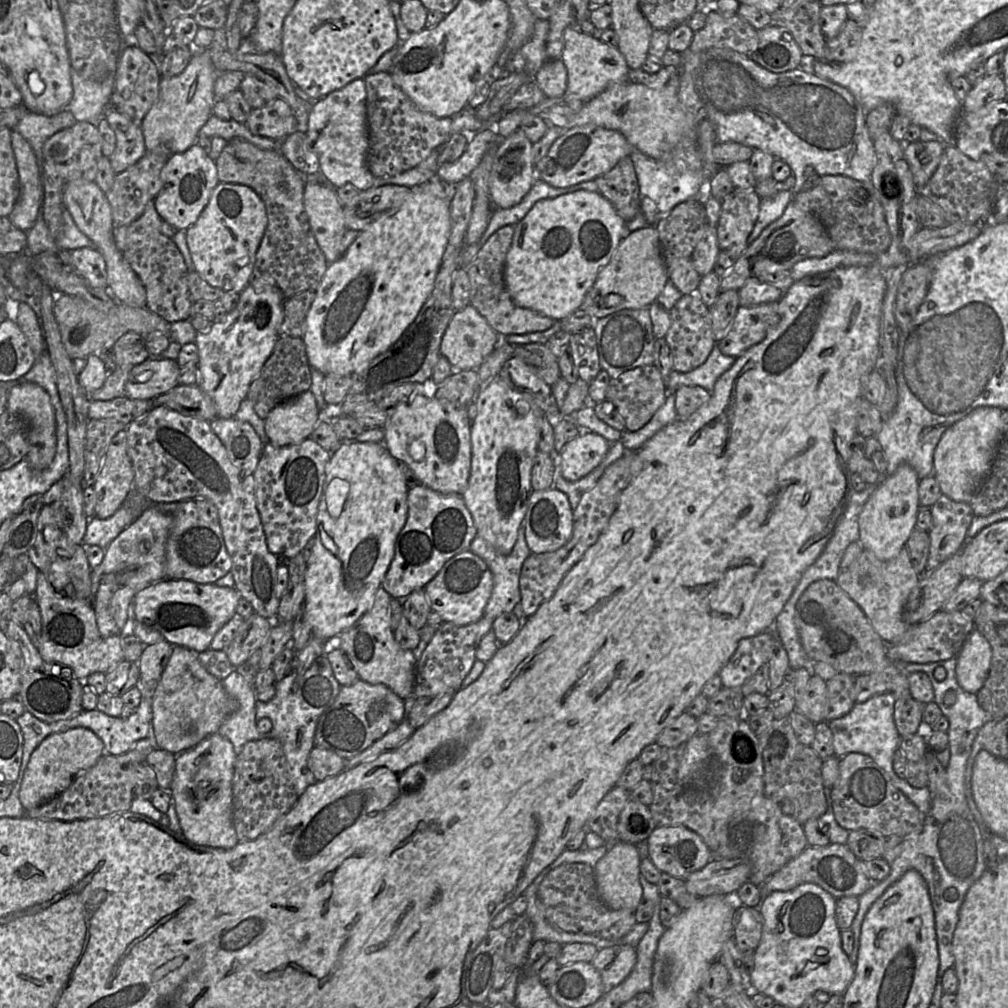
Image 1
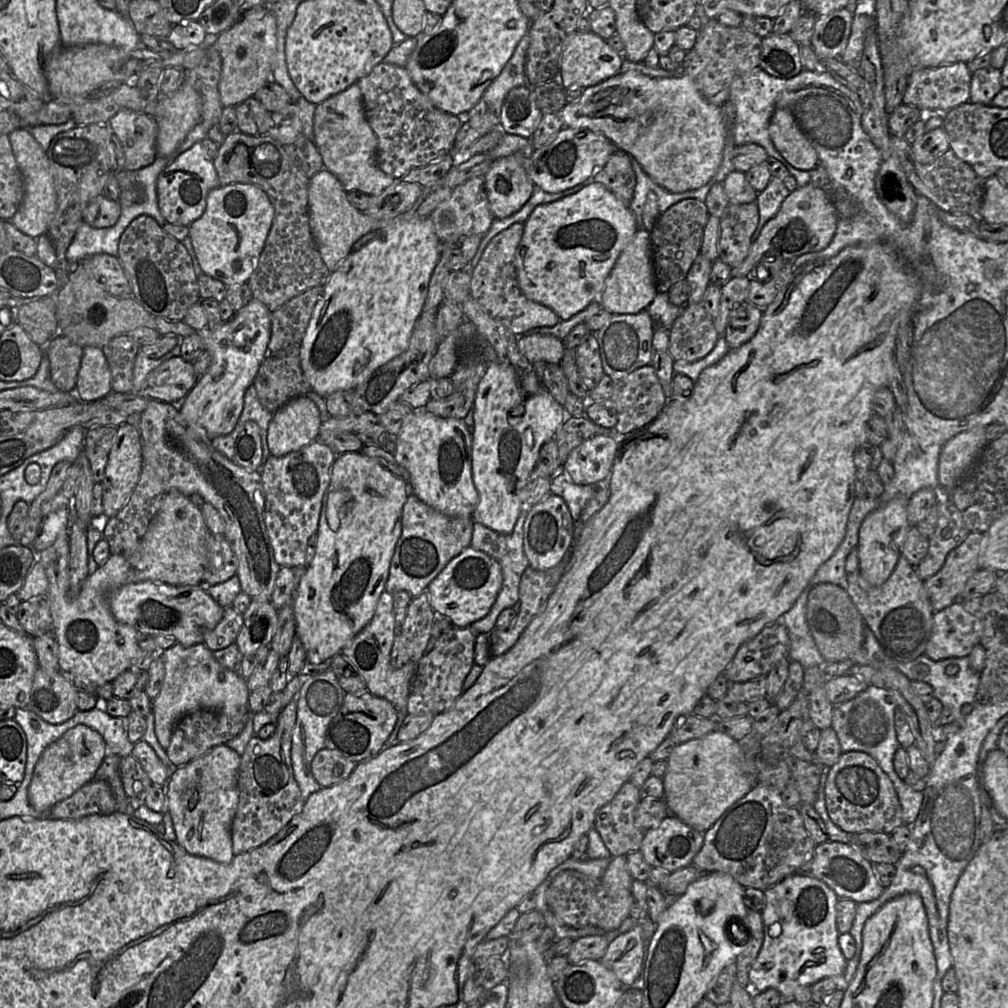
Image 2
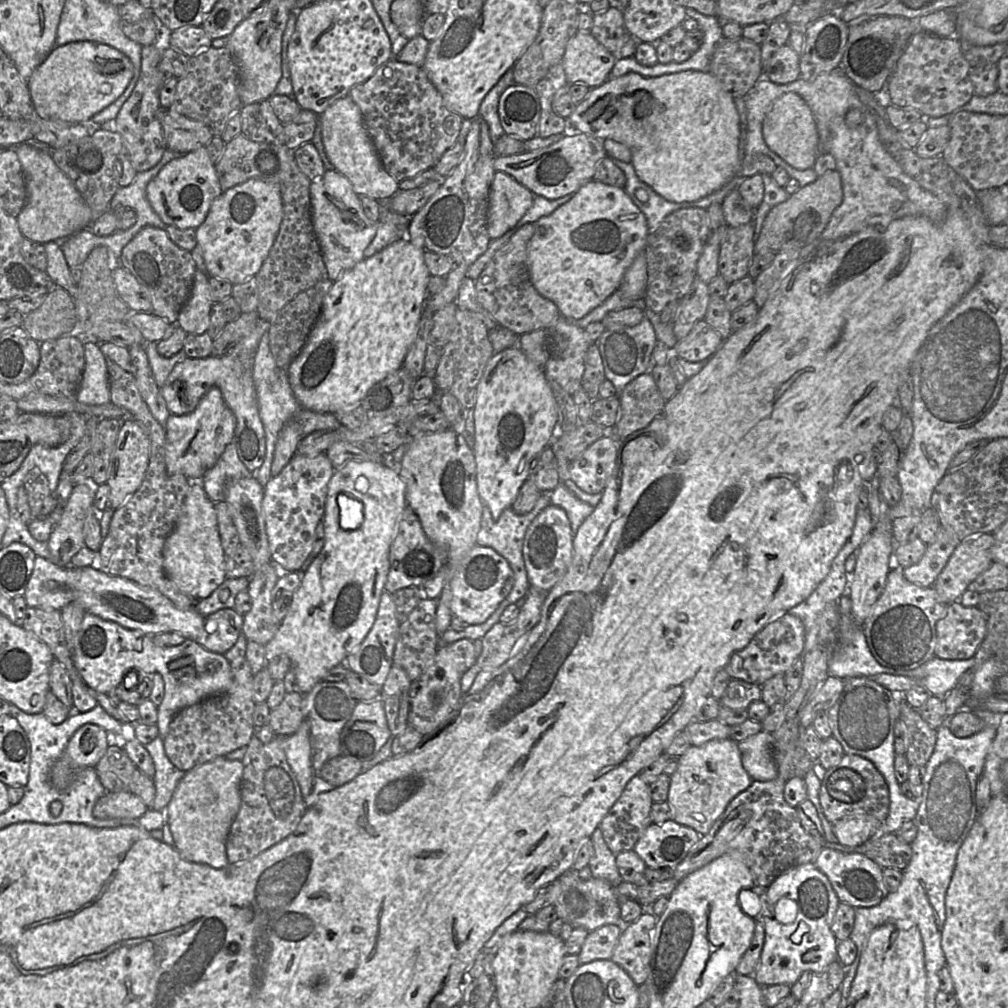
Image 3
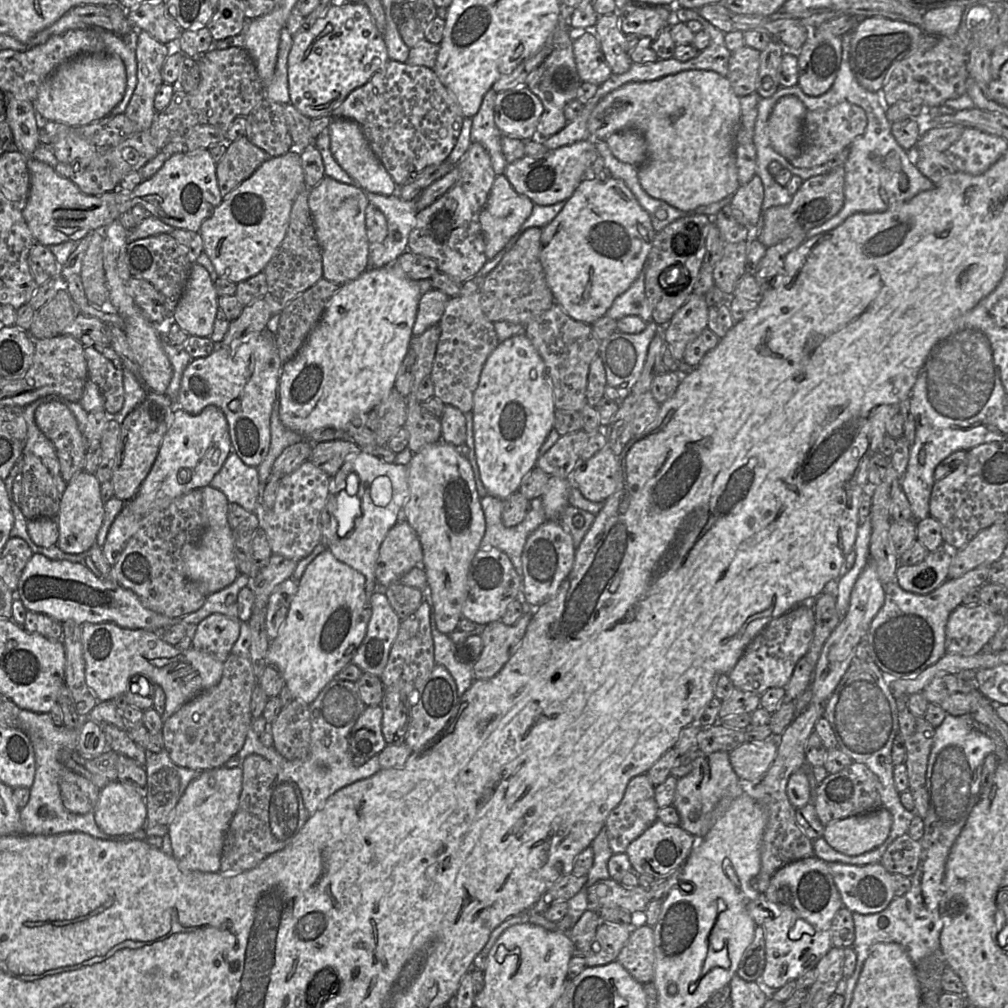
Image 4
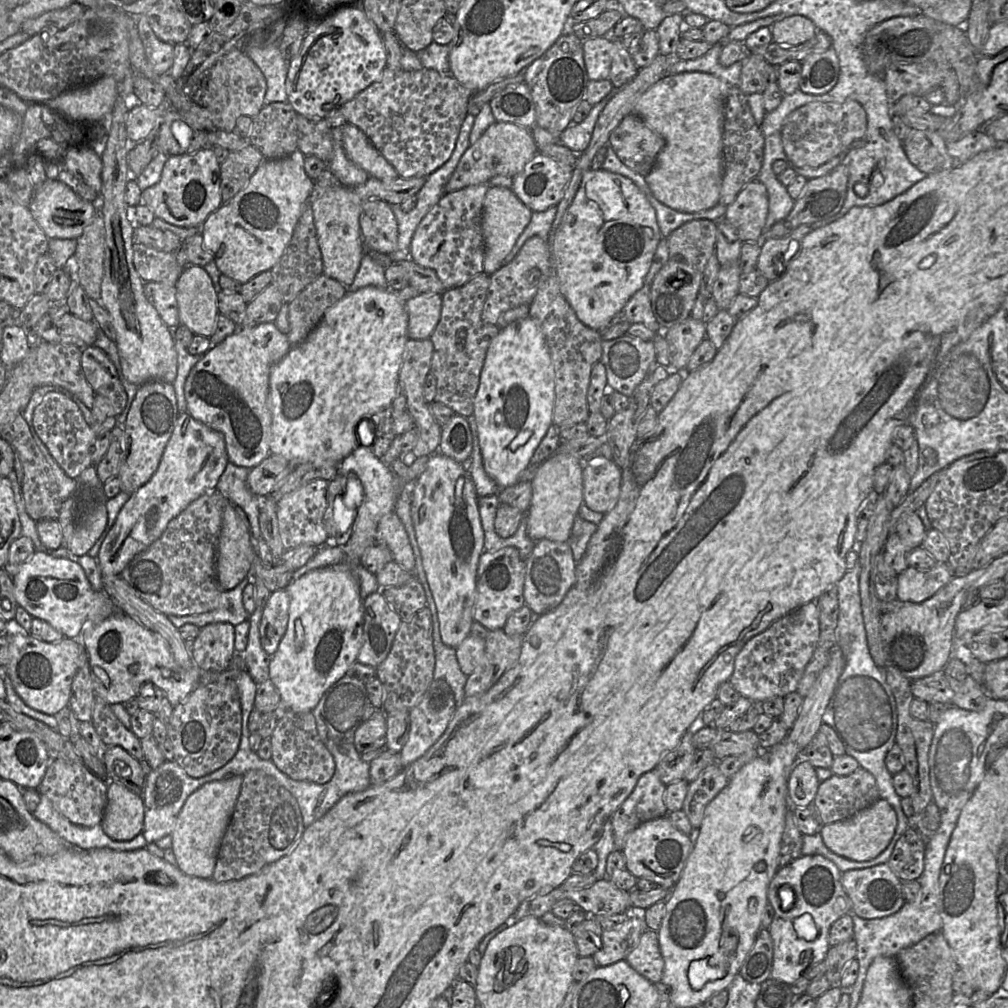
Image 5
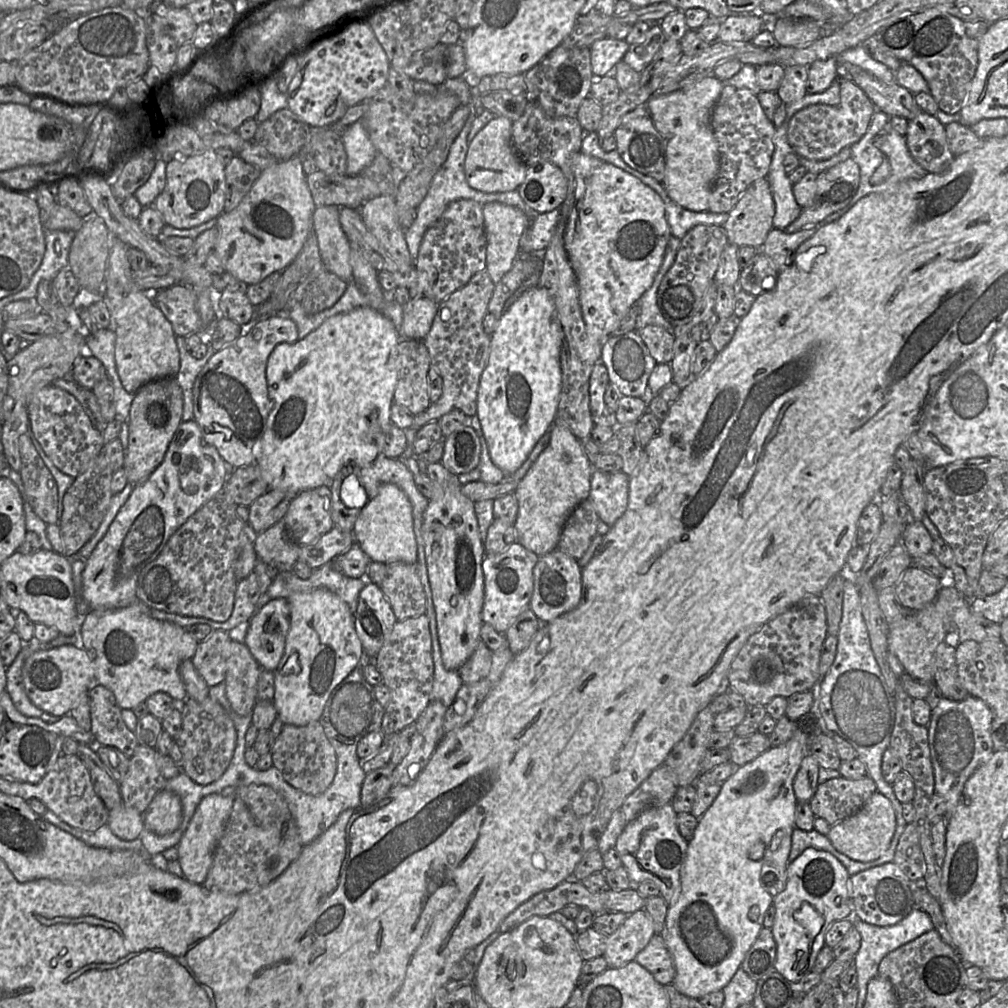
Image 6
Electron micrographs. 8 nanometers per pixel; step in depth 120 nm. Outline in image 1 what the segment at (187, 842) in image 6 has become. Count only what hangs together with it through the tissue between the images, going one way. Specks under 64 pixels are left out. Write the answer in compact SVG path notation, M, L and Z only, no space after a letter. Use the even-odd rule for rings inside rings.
M213 733L190 750L176 755L170 794L175 802L181 833L191 843L218 849L232 849L238 843L233 824L233 776L237 755L232 743Z

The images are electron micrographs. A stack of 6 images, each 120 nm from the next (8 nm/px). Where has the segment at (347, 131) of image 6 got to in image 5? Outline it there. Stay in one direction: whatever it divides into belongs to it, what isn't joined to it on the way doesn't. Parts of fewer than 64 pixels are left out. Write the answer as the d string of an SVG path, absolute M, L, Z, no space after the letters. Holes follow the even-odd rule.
M342 127L332 128L333 156L327 163L329 169L338 181L345 187L354 188L364 184L369 175L346 155L342 141Z

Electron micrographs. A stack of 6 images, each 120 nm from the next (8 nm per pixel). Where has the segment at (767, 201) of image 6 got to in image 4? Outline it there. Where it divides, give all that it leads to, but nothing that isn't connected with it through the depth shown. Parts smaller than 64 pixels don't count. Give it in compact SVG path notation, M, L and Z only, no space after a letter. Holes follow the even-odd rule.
M754 175L745 185L733 194L730 201L732 209L739 209L748 221L749 230L757 225L764 200L764 187L759 176Z

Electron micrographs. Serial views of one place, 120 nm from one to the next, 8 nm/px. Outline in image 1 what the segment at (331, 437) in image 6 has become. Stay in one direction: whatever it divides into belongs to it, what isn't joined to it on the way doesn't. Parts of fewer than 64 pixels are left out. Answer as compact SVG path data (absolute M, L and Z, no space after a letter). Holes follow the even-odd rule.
M437 174L427 182L412 187L401 204L393 207L391 210L381 215L377 220L370 223L365 229L360 231L360 234L349 246L348 250L340 256L338 260L328 264L327 270L316 289L315 299L308 311L305 322L305 332L302 337L306 348L308 363L311 368L317 369L324 375L334 373L351 376L351 374L361 365L367 364L373 358L385 352L411 325L421 307L430 296L434 288L436 276L442 264L442 257L451 230L450 203L454 193L455 187L451 183L440 179Z

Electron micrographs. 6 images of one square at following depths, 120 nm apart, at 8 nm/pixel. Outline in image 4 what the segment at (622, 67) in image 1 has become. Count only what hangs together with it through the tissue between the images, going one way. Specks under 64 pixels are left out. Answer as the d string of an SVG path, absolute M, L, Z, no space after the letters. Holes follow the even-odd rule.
M572 27L570 36L573 39L573 52L580 79L600 86L609 79L612 70L597 35L592 29Z

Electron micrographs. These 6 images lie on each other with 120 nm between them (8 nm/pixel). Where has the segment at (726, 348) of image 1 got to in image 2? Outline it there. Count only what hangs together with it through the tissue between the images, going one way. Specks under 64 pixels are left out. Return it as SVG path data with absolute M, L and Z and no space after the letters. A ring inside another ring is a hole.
M748 301L733 310L723 335L730 349L740 347L755 336L762 315L763 309Z

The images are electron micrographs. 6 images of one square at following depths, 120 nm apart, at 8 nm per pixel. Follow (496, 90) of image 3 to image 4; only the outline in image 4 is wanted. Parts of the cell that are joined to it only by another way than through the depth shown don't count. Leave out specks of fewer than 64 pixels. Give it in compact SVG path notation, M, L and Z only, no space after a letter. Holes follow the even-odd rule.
M492 88L485 94L477 114L471 118L471 143L482 144L491 157L496 175L504 174L507 161L502 152L501 139L504 135L494 120L494 106L497 92Z

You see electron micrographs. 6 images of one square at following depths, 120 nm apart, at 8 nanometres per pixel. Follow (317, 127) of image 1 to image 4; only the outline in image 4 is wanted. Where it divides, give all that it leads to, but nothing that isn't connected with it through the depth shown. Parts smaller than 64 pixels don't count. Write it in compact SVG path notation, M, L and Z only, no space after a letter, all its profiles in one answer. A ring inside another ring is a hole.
M333 117L329 126L330 150L340 167L366 193L376 193L385 196L397 194L399 187L376 157L367 142L361 127L353 120Z

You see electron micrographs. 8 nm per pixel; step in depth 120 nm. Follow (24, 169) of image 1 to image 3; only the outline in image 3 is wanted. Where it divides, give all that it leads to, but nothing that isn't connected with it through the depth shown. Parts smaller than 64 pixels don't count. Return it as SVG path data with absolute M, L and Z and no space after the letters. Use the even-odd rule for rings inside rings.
M26 142L18 144L15 152L22 166L27 191L26 203L16 218L23 237L40 244L60 243L80 230L90 228L93 212L72 181L54 163L51 153Z

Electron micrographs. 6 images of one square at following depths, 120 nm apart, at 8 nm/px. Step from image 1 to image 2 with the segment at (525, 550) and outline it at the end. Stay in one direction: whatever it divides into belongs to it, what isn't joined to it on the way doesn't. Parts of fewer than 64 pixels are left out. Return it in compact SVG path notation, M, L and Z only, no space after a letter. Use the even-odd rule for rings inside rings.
M524 504L521 508L519 517L515 523L514 529L509 534L502 534L496 532L487 526L483 525L481 522L474 522L471 546L481 550L495 560L497 560L502 569L502 586L497 595L497 598L491 607L489 613L478 621L473 622L469 627L475 631L475 633L485 633L490 634L492 630L496 628L496 621L500 612L505 609L512 607L519 600L519 585L521 577L525 569L529 566L528 559L524 553L523 547L523 534L524 534L524 522L528 515L529 508Z

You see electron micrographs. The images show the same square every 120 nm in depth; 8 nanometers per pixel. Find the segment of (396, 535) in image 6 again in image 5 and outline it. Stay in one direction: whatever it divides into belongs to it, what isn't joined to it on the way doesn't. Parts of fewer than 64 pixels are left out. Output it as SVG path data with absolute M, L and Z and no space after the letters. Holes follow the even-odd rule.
M394 512L381 518L376 530L376 542L385 544L393 555L393 561L404 570L414 572L415 557L408 534Z

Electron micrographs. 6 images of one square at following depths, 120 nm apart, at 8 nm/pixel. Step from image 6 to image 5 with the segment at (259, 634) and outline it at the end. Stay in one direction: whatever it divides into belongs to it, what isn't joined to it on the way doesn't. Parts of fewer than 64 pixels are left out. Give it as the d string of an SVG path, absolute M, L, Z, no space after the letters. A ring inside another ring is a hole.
M285 589L271 592L260 621L259 634L264 651L272 656L287 631L290 596Z

